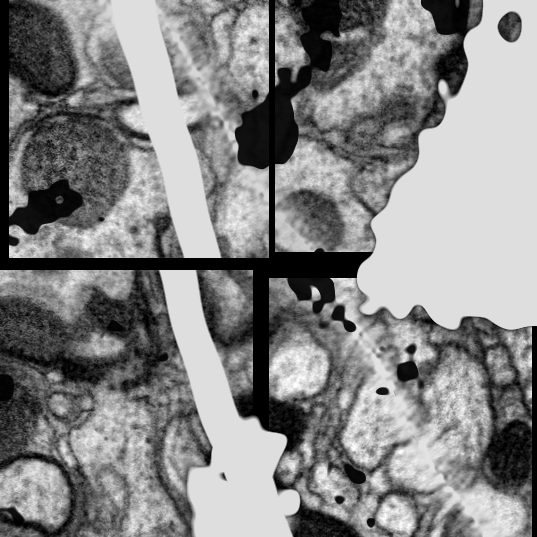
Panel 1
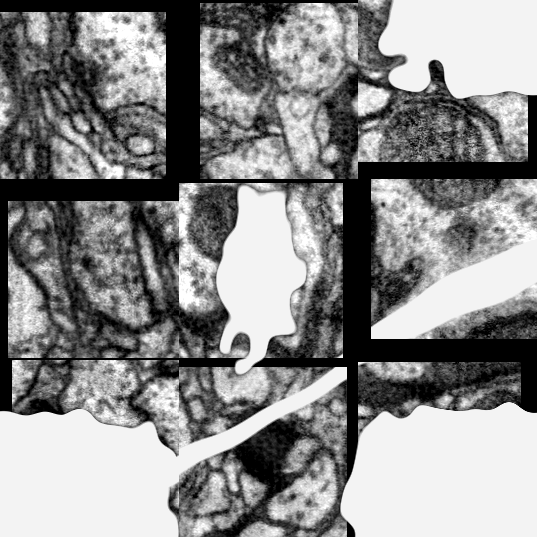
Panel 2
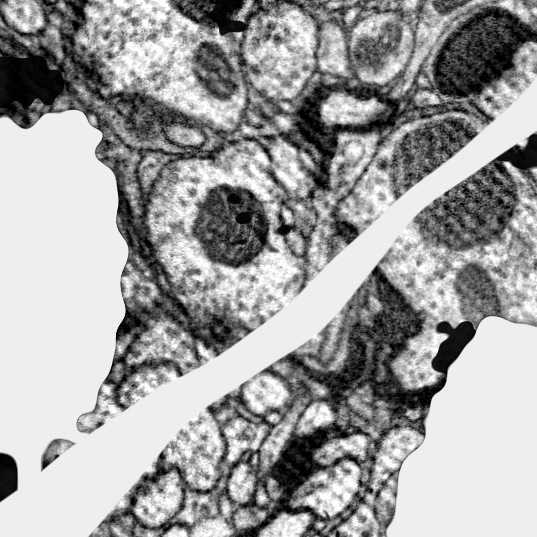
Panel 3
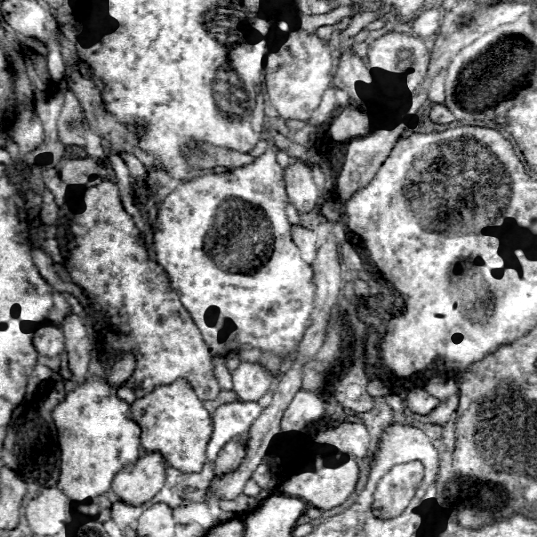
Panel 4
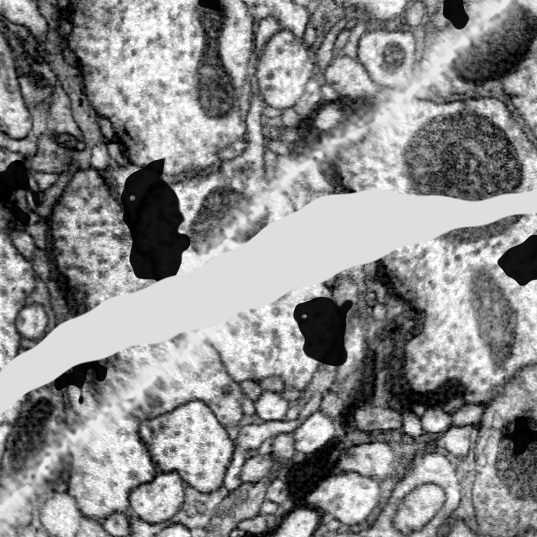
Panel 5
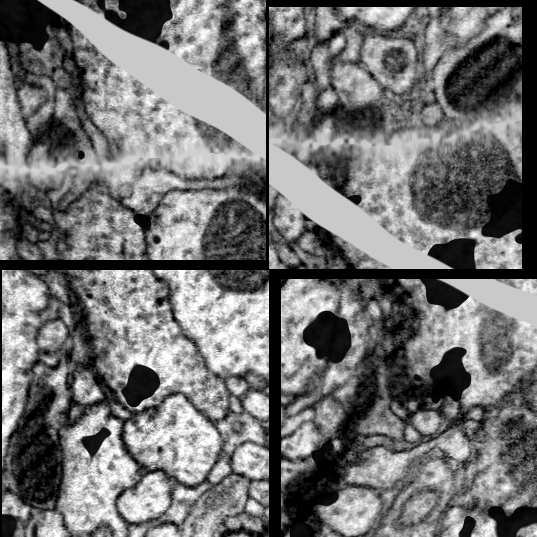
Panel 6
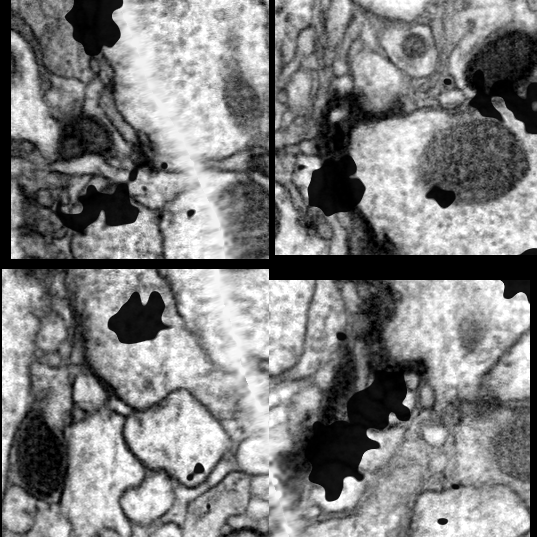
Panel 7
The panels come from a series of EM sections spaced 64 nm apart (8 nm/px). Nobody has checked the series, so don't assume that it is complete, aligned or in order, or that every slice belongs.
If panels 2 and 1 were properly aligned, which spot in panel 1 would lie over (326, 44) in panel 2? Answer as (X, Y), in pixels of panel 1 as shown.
(247, 52)

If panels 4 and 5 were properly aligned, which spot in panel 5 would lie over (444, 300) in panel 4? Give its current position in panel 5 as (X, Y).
(460, 314)

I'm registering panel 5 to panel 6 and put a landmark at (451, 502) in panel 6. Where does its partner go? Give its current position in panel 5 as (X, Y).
(455, 508)

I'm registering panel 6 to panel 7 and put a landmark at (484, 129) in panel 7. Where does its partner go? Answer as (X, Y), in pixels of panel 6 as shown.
(479, 144)

